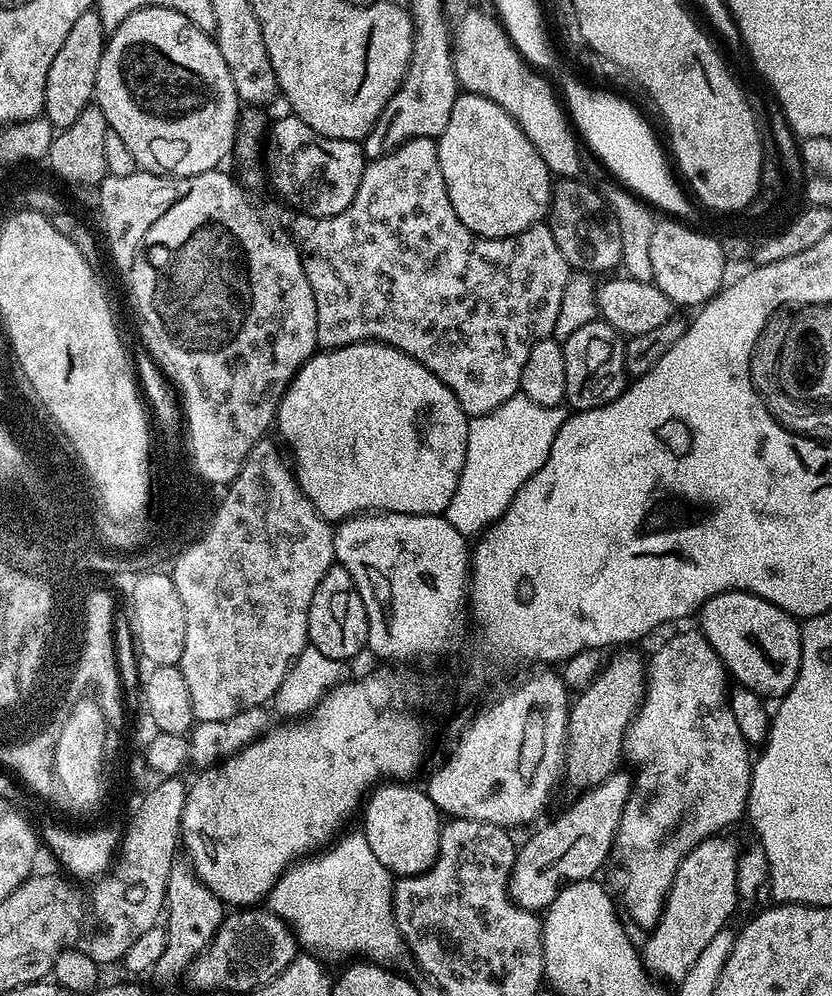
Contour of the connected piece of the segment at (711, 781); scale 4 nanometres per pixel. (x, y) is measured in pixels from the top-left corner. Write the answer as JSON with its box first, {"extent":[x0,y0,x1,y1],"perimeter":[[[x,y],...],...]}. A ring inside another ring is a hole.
{"extent":[614,630,753,930],"perimeter":[[[699,630],[693,632],[680,632],[677,636],[672,636],[656,653],[652,660],[646,664],[646,691],[644,701],[640,704],[640,709],[636,711],[636,717],[628,724],[628,729],[624,735],[623,759],[628,760],[640,771],[640,780],[644,785],[639,785],[638,792],[648,796],[648,804],[639,804],[636,798],[629,798],[626,806],[622,810],[620,825],[616,830],[616,840],[614,843],[615,855],[620,855],[620,864],[624,867],[624,904],[628,907],[628,916],[643,930],[651,930],[660,921],[660,915],[664,909],[664,898],[668,895],[670,886],[674,882],[674,874],[682,862],[682,858],[689,852],[694,845],[706,840],[710,836],[723,833],[724,828],[728,828],[739,816],[745,815],[748,807],[748,795],[750,794],[750,782],[752,781],[753,757],[748,757],[750,745],[745,740],[742,730],[738,730],[738,722],[734,722],[734,710],[730,703],[730,677],[725,669],[723,662],[718,658],[714,646],[710,646],[704,633]]]}

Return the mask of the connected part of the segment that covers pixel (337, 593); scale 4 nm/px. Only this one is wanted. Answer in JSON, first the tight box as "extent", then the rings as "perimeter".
{"extent":[308,562,368,662],"perimeter":[[[338,562],[318,582],[314,598],[310,598],[308,615],[308,643],[328,658],[349,662],[368,646],[368,615],[362,606],[362,594],[354,586],[354,578]]]}

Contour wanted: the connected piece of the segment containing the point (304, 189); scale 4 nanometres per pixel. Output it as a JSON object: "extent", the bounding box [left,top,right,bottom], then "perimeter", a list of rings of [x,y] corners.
{"extent":[266,114,366,218],"perimeter":[[[291,114],[273,124],[271,121],[266,132],[266,160],[267,156],[266,180],[268,176],[273,190],[290,207],[311,218],[342,214],[354,202],[354,194],[358,194],[366,163],[364,149],[357,141],[326,138]]]}

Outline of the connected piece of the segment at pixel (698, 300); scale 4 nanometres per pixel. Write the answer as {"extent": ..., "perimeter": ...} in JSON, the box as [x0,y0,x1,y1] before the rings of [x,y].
{"extent":[650,219,726,310],"perimeter":[[[665,219],[666,222],[657,223],[650,241],[650,261],[653,262],[653,280],[652,283],[666,294],[666,298],[672,300],[673,305],[680,306],[685,304],[691,310],[699,309],[708,303],[721,288],[725,287],[724,264],[726,257],[724,254],[724,245],[719,239],[715,240],[712,236],[707,236],[704,232],[695,232],[692,226],[684,222],[677,222],[675,219]]]}

